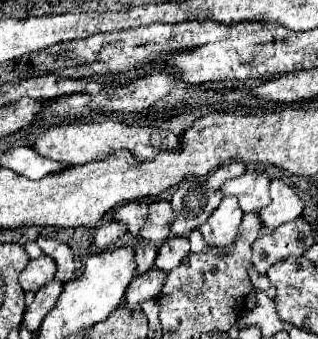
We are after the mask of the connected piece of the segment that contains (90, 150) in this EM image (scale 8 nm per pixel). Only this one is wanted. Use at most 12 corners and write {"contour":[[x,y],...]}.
{"contour":[[115,121],[43,131],[31,147],[41,157],[83,165],[117,149],[151,159],[179,147],[179,137]]}

